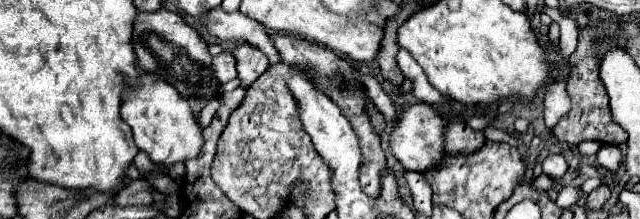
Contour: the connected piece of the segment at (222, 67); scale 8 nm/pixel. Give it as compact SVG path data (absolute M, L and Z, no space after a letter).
M222 52L222 54L218 54L218 56L214 58L212 66L214 66L216 78L218 78L222 84L238 76L238 72L236 72L236 60L234 60L234 56L232 56L230 52Z

